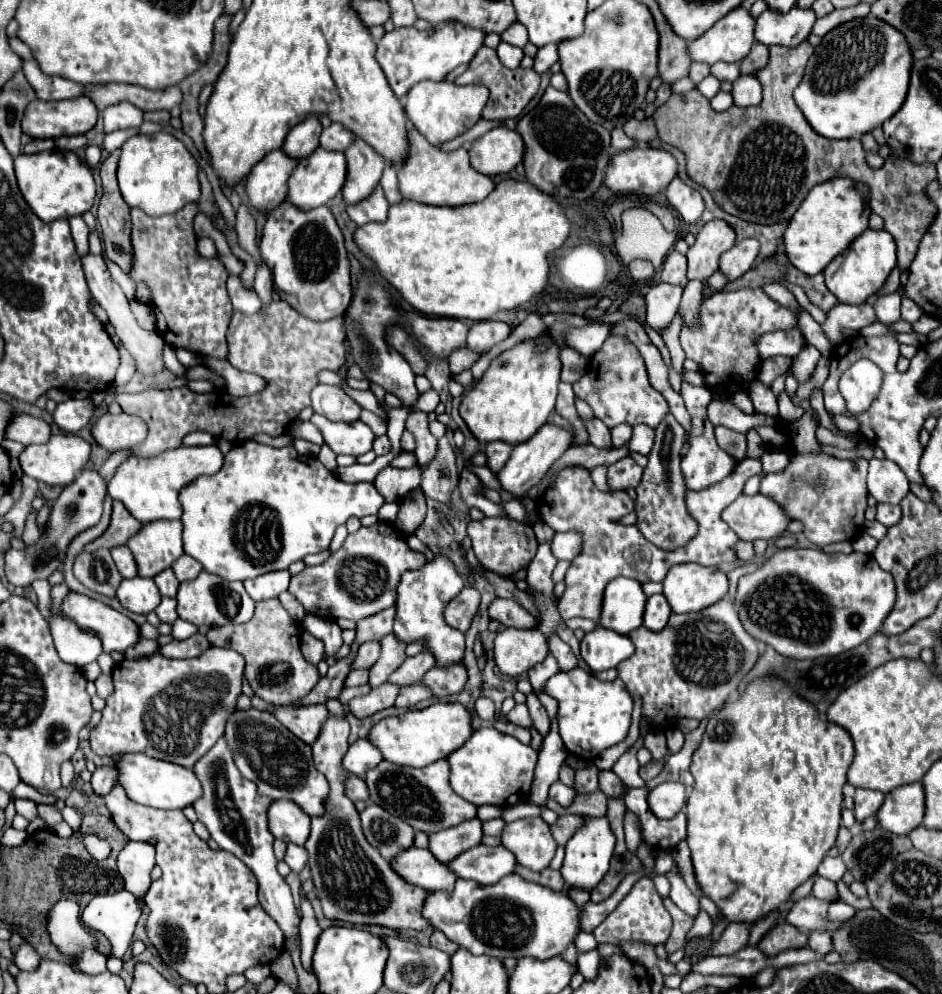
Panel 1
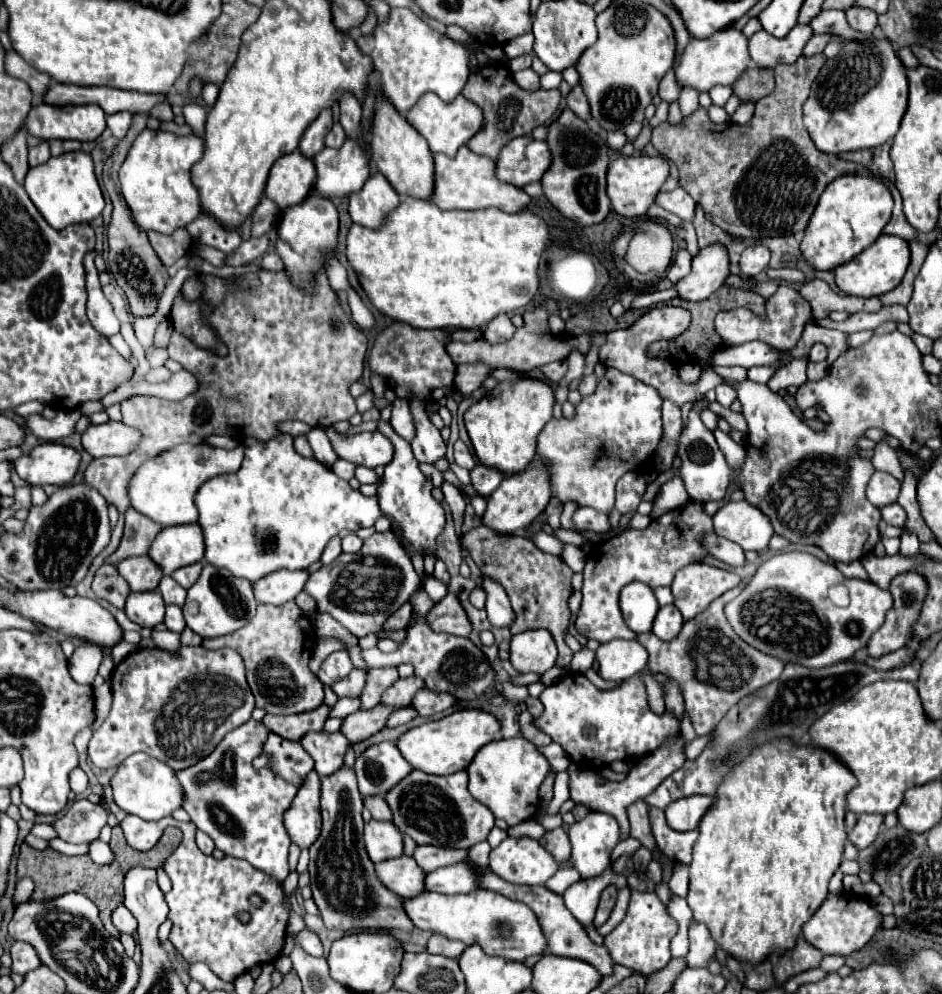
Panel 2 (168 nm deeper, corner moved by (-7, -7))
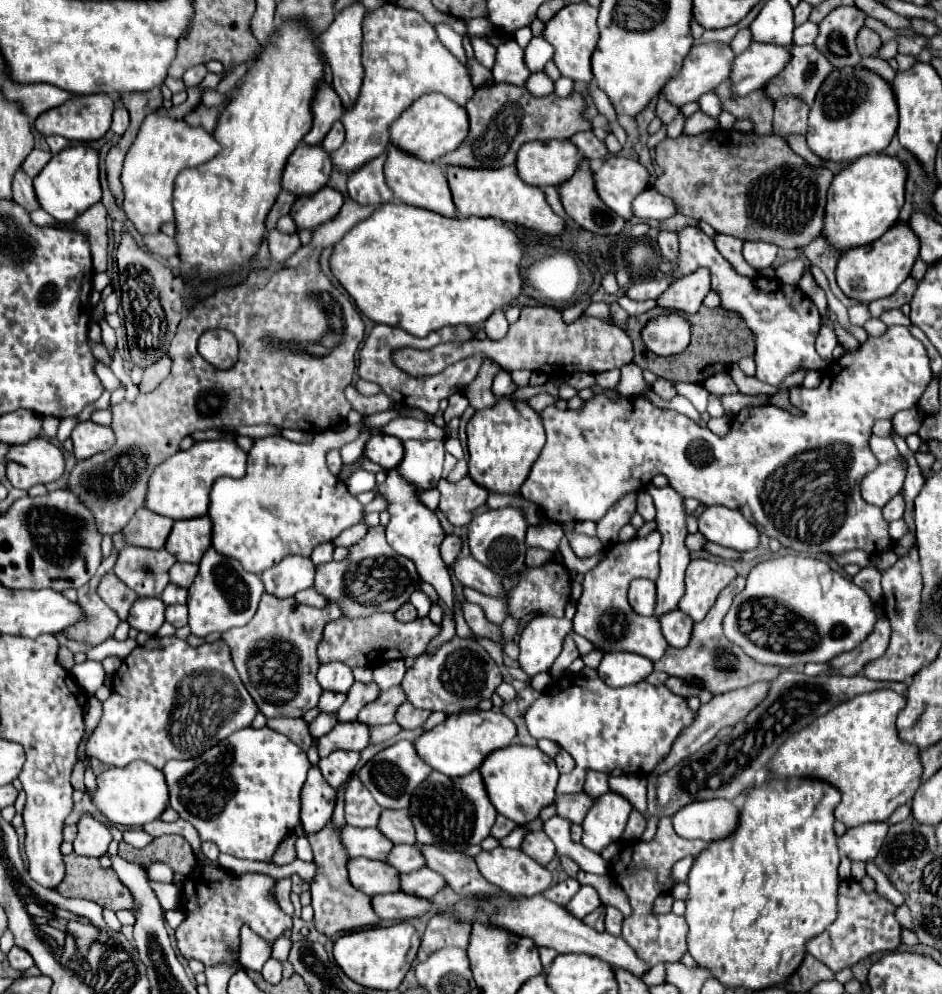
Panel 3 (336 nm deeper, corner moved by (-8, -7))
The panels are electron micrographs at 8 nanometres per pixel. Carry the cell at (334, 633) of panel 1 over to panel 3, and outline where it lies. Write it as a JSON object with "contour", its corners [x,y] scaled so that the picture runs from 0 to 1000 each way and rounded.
{"contour":[[[344,667],[338,673],[338,687],[342,693],[367,697],[376,687],[376,679],[365,667]]]}

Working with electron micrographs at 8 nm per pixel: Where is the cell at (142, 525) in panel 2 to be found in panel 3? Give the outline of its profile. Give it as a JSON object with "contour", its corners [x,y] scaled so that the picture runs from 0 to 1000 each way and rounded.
{"contour":[[[149,510],[140,524],[130,532],[134,548],[153,550],[153,552],[172,552],[174,544],[183,532],[185,524],[178,520],[170,520],[153,510]]]}

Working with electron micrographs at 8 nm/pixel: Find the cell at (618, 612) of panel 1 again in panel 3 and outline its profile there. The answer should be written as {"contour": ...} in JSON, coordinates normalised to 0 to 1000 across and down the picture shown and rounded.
{"contour":[[[673,582],[669,587],[667,605],[669,605],[669,611],[677,619],[692,621],[694,611],[696,611],[696,589],[694,589],[694,585],[690,585],[690,582]]]}

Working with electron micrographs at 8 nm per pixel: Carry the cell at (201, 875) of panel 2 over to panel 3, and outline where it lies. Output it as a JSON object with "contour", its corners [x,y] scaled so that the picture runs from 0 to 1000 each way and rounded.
{"contour":[[[189,824],[185,828],[176,826],[159,826],[151,832],[157,840],[170,842],[176,838],[189,838],[193,840],[202,850],[210,864],[208,872],[195,884],[193,888],[193,900],[191,900],[191,914],[195,916],[195,927],[187,935],[187,951],[195,965],[210,965],[219,973],[227,971],[248,971],[255,963],[255,933],[261,929],[265,935],[278,943],[285,951],[291,951],[295,943],[304,935],[310,935],[310,923],[306,923],[293,902],[291,902],[291,890],[293,884],[280,878],[259,878],[251,880],[234,870],[225,870],[223,864],[212,854],[212,840],[206,834],[204,828]]]}

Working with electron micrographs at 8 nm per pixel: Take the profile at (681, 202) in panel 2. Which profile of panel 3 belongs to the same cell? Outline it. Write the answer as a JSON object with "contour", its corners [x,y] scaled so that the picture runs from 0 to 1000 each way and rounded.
{"contour":[[[688,188],[684,194],[679,194],[675,198],[675,202],[671,204],[671,212],[679,220],[699,220],[699,222],[703,222],[703,220],[709,220],[709,218],[718,216],[720,208],[711,198],[703,198],[703,194]]]}

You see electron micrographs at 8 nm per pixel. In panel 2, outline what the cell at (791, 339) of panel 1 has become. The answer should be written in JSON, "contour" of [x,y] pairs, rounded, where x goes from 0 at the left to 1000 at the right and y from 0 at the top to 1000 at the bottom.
{"contour":[[[797,343],[797,345],[789,345],[789,347],[780,347],[780,349],[772,349],[772,351],[763,351],[757,359],[755,359],[755,367],[787,367],[791,371],[799,369],[799,367],[818,367],[827,361],[825,351],[821,351],[818,347],[812,347],[810,343]]]}

